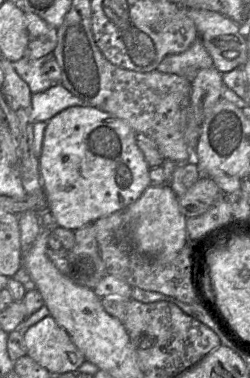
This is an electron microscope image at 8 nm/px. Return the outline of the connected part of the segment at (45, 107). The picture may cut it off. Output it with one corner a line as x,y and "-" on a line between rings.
55,84
46,91
33,94
31,101
34,151
39,160
47,122
67,108
90,105
71,94
62,84

